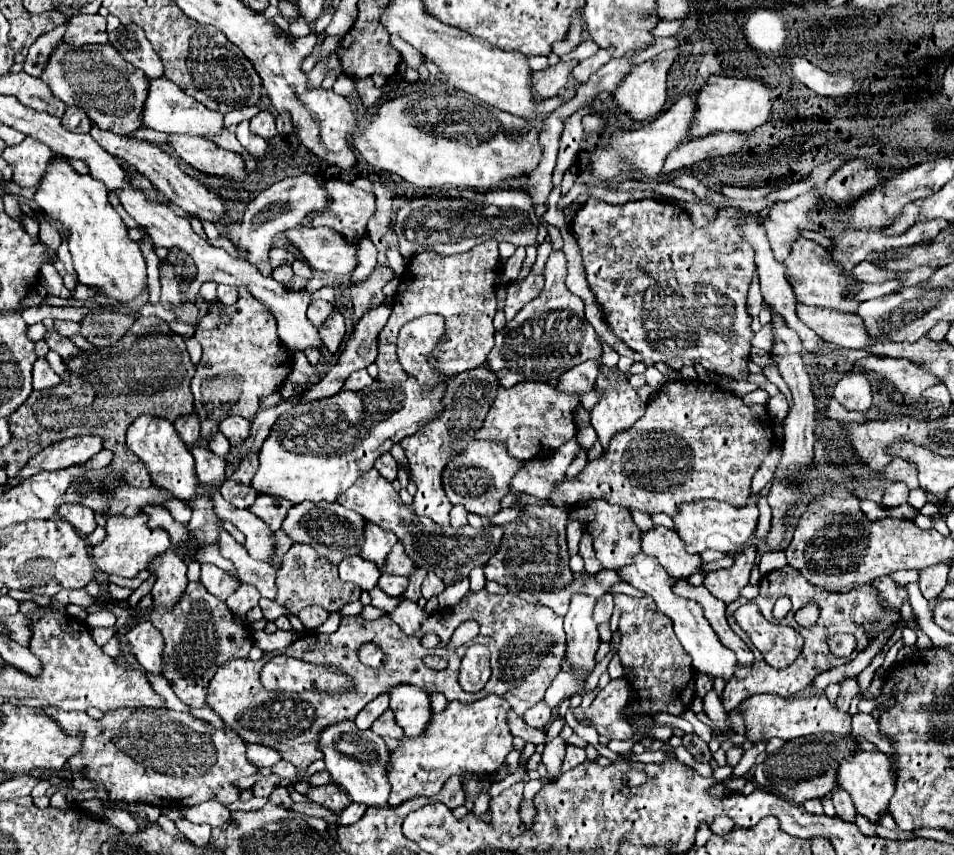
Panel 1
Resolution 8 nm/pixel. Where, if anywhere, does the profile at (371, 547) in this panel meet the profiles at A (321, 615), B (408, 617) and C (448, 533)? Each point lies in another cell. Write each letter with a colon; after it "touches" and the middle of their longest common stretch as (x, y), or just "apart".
A: apart
B: apart
C: touches (384, 529)

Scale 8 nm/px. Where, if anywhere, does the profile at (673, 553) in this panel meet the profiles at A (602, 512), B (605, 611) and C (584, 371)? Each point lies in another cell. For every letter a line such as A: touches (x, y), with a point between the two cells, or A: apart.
A: touches (640, 542)
B: apart
C: apart

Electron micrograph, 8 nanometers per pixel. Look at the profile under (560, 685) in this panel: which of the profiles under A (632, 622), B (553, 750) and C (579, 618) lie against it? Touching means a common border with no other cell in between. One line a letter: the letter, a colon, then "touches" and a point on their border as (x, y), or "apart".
A: apart
B: apart
C: touches (578, 673)

